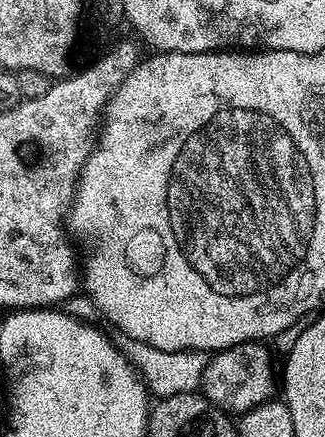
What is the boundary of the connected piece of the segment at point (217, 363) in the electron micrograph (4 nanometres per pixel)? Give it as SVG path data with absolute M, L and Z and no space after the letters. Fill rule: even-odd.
M259 341L233 345L224 351L214 352L203 366L201 393L214 407L232 416L239 417L245 411L252 411L257 405L268 402L274 396L271 395L274 391L276 394L277 363L275 367L271 355L272 348Z

